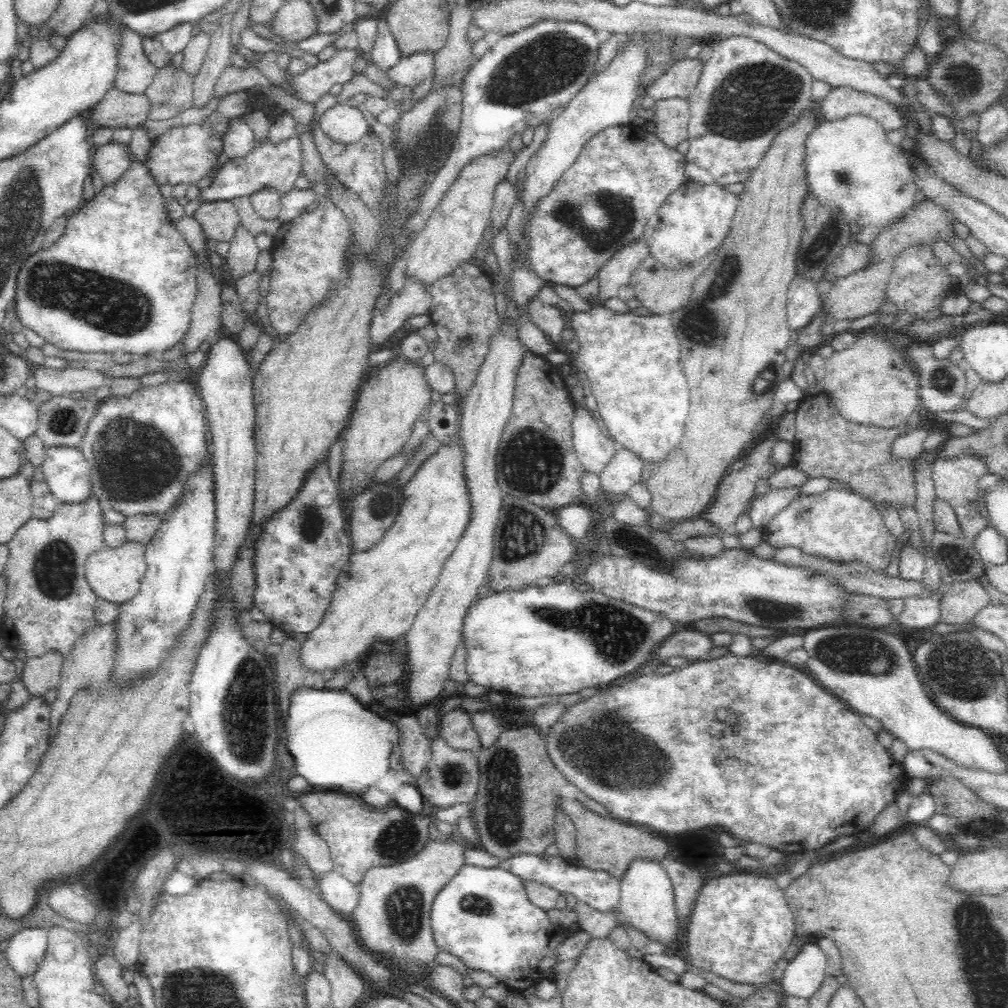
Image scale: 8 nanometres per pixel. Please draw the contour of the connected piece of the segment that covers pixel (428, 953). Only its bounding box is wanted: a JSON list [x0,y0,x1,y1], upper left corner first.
[352,835,470,992]

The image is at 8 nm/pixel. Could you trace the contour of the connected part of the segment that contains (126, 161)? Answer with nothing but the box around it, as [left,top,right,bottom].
[92,142,132,185]

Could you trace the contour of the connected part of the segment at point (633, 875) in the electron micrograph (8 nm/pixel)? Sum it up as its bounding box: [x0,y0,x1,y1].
[619,858,680,946]

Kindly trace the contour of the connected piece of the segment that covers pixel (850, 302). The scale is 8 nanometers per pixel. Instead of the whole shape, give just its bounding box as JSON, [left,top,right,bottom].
[821,198,956,321]

